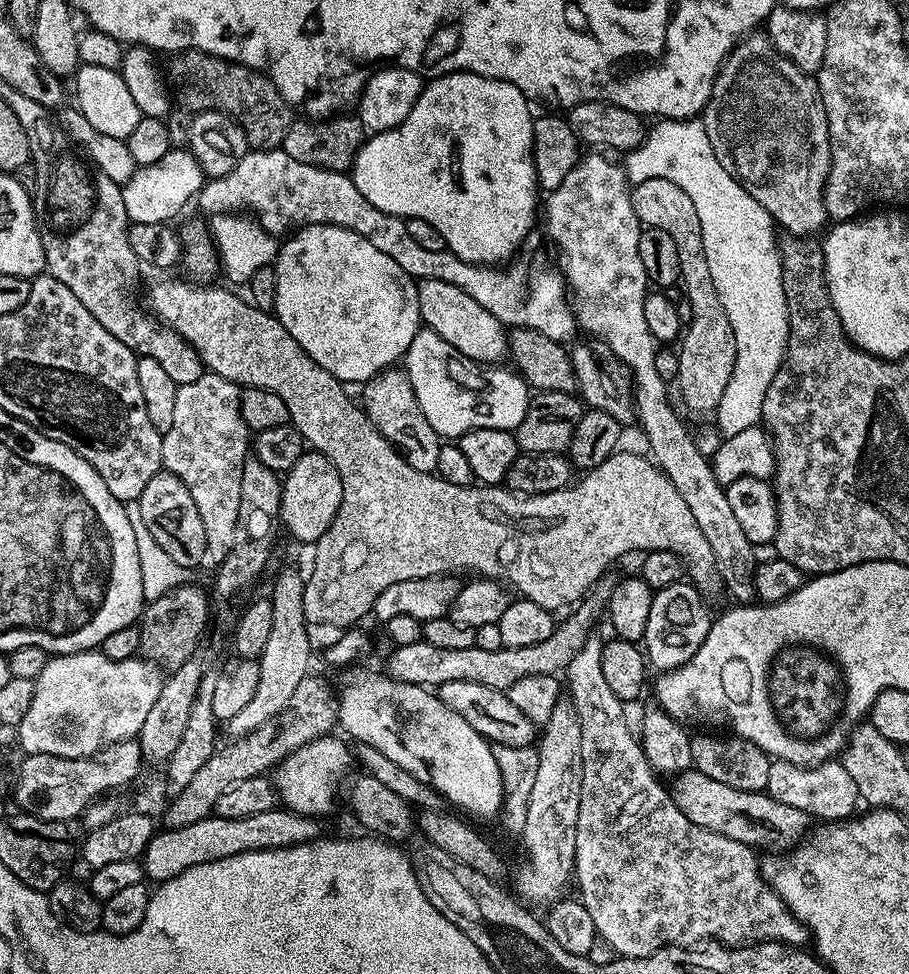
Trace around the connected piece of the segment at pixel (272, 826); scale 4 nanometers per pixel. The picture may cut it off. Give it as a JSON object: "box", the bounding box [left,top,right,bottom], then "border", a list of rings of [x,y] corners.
{"box":[142,806,321,882],"border":[[[283,806],[266,810],[266,814],[250,814],[250,818],[222,818],[213,814],[202,822],[192,823],[191,826],[157,831],[142,857],[144,874],[149,881],[166,882],[182,874],[182,870],[202,866],[202,862],[218,862],[234,854],[298,846],[321,839],[320,824],[317,817],[289,812]]]}

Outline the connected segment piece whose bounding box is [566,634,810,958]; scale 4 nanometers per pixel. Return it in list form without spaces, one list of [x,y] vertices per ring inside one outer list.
[[[593,634],[588,637],[582,650],[578,650],[578,654],[574,654],[574,658],[568,663],[566,669],[566,677],[568,676],[566,688],[567,691],[568,688],[572,691],[570,699],[577,710],[578,720],[582,728],[582,796],[578,809],[574,887],[576,886],[577,890],[580,891],[578,899],[586,906],[587,912],[590,913],[590,919],[594,921],[597,937],[607,943],[615,955],[620,958],[649,956],[655,952],[660,952],[663,948],[696,946],[701,942],[719,942],[729,946],[743,946],[745,944],[759,944],[765,940],[775,940],[776,943],[785,946],[807,945],[810,940],[807,926],[798,922],[798,918],[794,918],[794,914],[784,905],[782,898],[778,898],[778,894],[764,880],[764,876],[760,872],[760,860],[752,853],[755,851],[749,845],[734,842],[734,838],[714,834],[714,830],[706,830],[702,826],[690,822],[690,818],[686,818],[686,814],[682,814],[682,810],[678,810],[678,806],[672,800],[671,791],[665,785],[664,788],[660,785],[662,783],[661,777],[653,772],[652,767],[648,765],[648,759],[643,746],[640,745],[637,733],[634,728],[628,725],[628,716],[624,713],[625,701],[619,700],[614,694],[614,690],[610,690],[606,677],[602,674],[602,650],[605,641],[599,640],[598,636]]]

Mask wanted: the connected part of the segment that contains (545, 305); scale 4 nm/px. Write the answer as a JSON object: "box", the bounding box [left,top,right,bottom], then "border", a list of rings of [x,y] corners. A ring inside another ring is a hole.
{"box":[194,148,578,342],"border":[[[280,148],[261,152],[250,150],[242,162],[230,170],[230,174],[211,177],[201,186],[194,204],[202,211],[209,212],[212,218],[247,210],[267,232],[273,234],[288,234],[308,224],[342,226],[346,230],[354,230],[354,234],[362,234],[366,242],[371,242],[375,248],[382,250],[382,254],[394,258],[394,262],[398,262],[398,266],[402,266],[402,270],[417,281],[450,282],[450,286],[466,290],[474,302],[490,310],[490,314],[494,314],[494,318],[501,320],[509,329],[538,330],[538,334],[546,334],[546,338],[561,342],[568,342],[578,332],[576,313],[566,295],[563,275],[555,267],[544,268],[538,257],[524,251],[507,266],[493,266],[471,264],[447,250],[426,250],[426,246],[410,238],[408,220],[386,214],[378,210],[378,206],[370,206],[370,202],[358,194],[358,186],[354,186],[351,175],[306,166],[306,162],[297,162]]]}

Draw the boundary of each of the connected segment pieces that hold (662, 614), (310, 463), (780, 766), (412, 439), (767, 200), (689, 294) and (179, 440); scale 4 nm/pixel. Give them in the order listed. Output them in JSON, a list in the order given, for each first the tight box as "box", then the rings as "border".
[{"box":[642,582,713,672],"border":[[[681,582],[674,586],[659,589],[652,597],[650,619],[646,622],[646,634],[642,641],[646,660],[660,672],[670,672],[673,668],[680,668],[706,642],[706,634],[710,630],[713,617],[708,616],[708,608],[704,600],[696,592],[691,583]]]},{"box":[280,450,342,546],"border":[[[306,450],[283,477],[282,485],[280,524],[283,531],[285,528],[294,539],[308,546],[315,545],[334,522],[342,502],[342,478],[338,470],[334,470],[332,463],[321,452]]]},{"box":[766,758,861,822],"border":[[[836,758],[824,764],[815,764],[813,768],[785,760],[772,760],[766,791],[785,806],[794,806],[794,810],[802,810],[810,818],[816,819],[817,816],[820,822],[847,820],[857,811],[856,804],[861,803],[860,791],[858,786],[854,786],[854,778],[846,774],[846,766]]]},{"box":[362,367,442,473],"border":[[[403,367],[385,368],[376,376],[371,376],[370,379],[364,381],[362,391],[364,391],[364,400],[362,399],[364,413],[370,418],[370,422],[374,422],[376,429],[402,453],[406,462],[414,466],[414,470],[435,473],[442,437],[436,433],[434,426],[430,426],[430,422],[426,422],[426,414],[422,414],[422,406],[418,406],[418,398],[414,398],[414,386],[410,386],[410,378]]]},{"box":[702,34,832,238],"border":[[[749,34],[745,36],[732,49],[731,54],[724,59],[724,65],[722,65],[720,72],[716,75],[716,81],[712,87],[708,105],[704,107],[702,113],[702,119],[706,126],[706,138],[710,138],[710,146],[718,158],[718,162],[722,162],[724,169],[748,191],[750,198],[754,198],[754,202],[758,202],[758,206],[766,209],[772,216],[773,221],[781,229],[783,229],[782,227],[785,228],[783,231],[787,235],[812,238],[817,235],[815,232],[821,231],[820,233],[823,233],[830,220],[828,211],[826,210],[826,202],[824,201],[824,183],[828,180],[830,166],[832,165],[832,143],[830,142],[830,130],[826,122],[826,110],[822,106],[822,94],[820,93],[820,88],[816,85],[815,75],[804,72],[792,60],[780,55],[767,35],[756,35],[760,34]]]},{"box":[632,176,734,413],"border":[[[649,176],[646,182],[632,188],[632,205],[641,225],[666,230],[666,234],[678,242],[682,292],[690,302],[692,311],[678,344],[680,396],[692,412],[715,413],[734,370],[734,330],[730,326],[726,306],[722,306],[718,290],[714,290],[710,266],[706,266],[706,246],[702,246],[702,222],[698,222],[698,210],[694,210],[694,202],[690,202],[690,194],[686,194],[682,186],[657,176]]]},{"box":[163,371,250,566],"border":[[[205,371],[204,375],[198,378],[198,382],[190,382],[189,384],[182,384],[177,387],[176,397],[174,398],[174,426],[170,426],[170,430],[163,433],[163,471],[174,474],[184,483],[186,490],[190,490],[190,498],[194,498],[194,506],[198,506],[198,514],[202,514],[202,527],[206,530],[206,554],[204,555],[204,559],[209,565],[212,563],[212,566],[218,566],[224,561],[226,554],[230,554],[230,546],[234,546],[234,534],[238,526],[238,506],[242,502],[242,466],[250,455],[250,430],[242,418],[242,410],[240,409],[241,391],[241,385],[230,382],[213,372]]]}]

